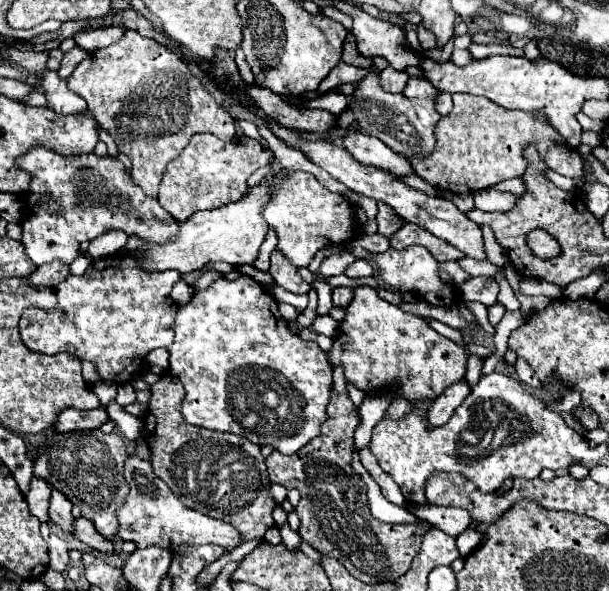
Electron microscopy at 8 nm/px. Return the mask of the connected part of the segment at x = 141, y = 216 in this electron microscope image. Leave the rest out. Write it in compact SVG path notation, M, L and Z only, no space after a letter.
M32 146L16 158L16 166L32 176L26 204L28 216L22 222L22 246L28 258L42 266L54 258L72 264L84 242L110 232L124 230L144 242L166 244L178 234L178 222L160 206L160 202L144 194L130 178L126 166L114 156L78 154L62 156L44 146Z

